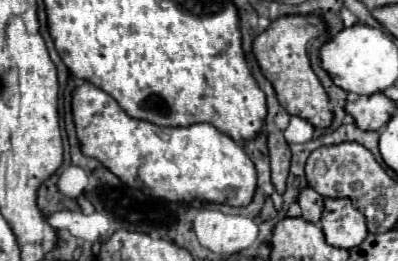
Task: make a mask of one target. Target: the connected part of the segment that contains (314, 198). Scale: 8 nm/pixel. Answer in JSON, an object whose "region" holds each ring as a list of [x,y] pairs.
{"region":[[[305,188],[305,190],[301,190],[301,194],[297,198],[297,204],[301,206],[303,218],[307,222],[319,224],[319,216],[323,212],[323,198],[321,198],[321,194],[317,194],[313,188]]]}

